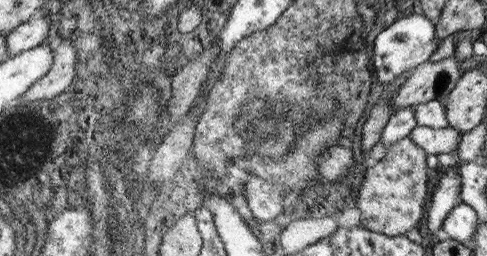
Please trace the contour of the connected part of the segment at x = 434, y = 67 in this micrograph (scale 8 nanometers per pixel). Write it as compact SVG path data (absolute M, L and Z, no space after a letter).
M452 54L450 58L442 58L438 62L424 62L410 70L410 76L404 80L402 88L394 96L394 110L424 104L430 100L440 100L446 104L448 94L454 90L456 82L460 80L460 64L464 60L456 60Z

